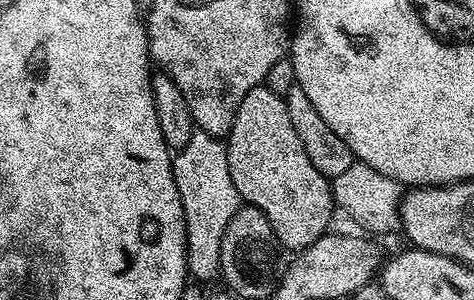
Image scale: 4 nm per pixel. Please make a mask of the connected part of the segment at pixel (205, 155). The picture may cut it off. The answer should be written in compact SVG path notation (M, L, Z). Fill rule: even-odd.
M196 129L193 136L189 136L189 144L185 144L185 148L181 148L174 155L171 167L173 168L173 176L177 184L177 192L181 196L181 208L185 212L185 232L187 233L187 272L192 279L198 280L200 283L207 284L210 278L218 279L220 277L219 265L221 264L221 236L225 236L225 228L229 228L229 220L233 220L233 216L237 213L241 205L241 199L237 192L237 184L233 184L233 176L229 176L229 156L227 155L226 145L220 139L206 134L205 131Z

